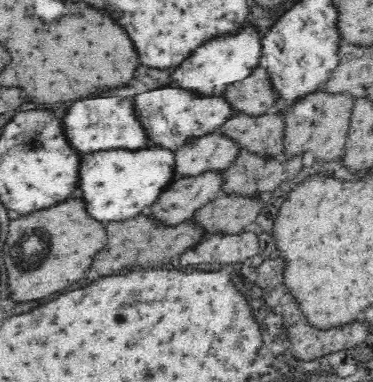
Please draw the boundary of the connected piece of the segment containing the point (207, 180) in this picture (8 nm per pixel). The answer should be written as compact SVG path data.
M207 171L195 178L181 178L149 206L149 216L165 226L189 221L199 207L222 195L221 185L219 172Z

